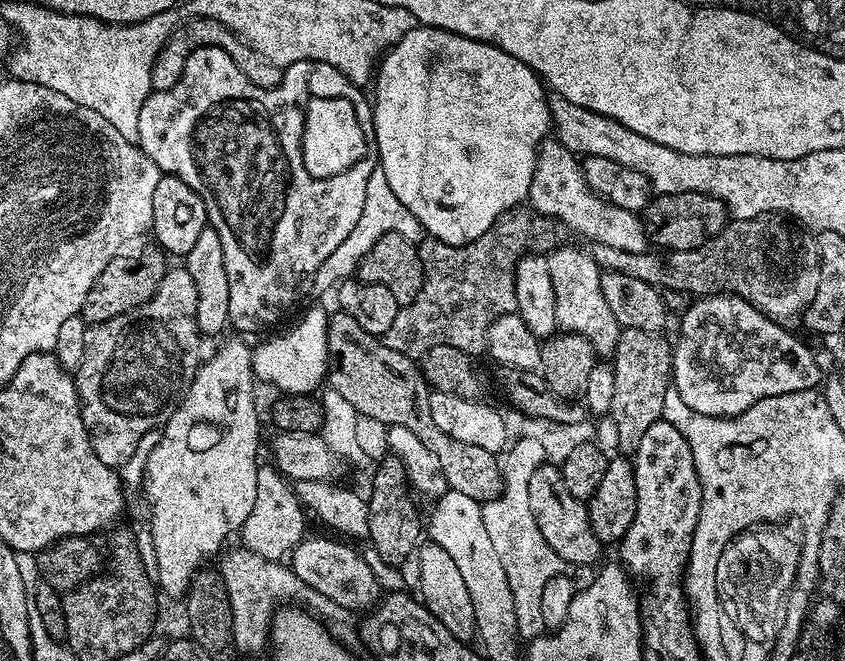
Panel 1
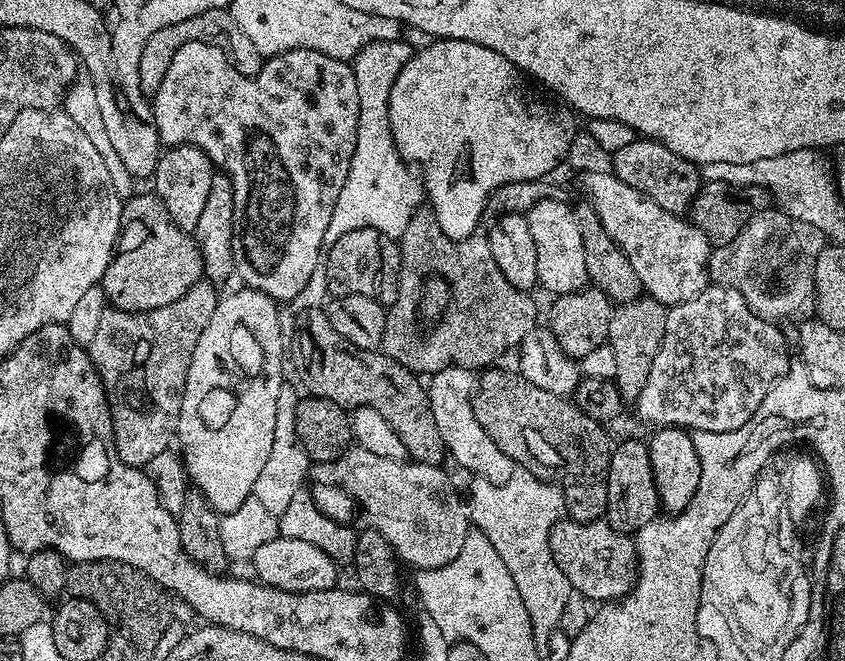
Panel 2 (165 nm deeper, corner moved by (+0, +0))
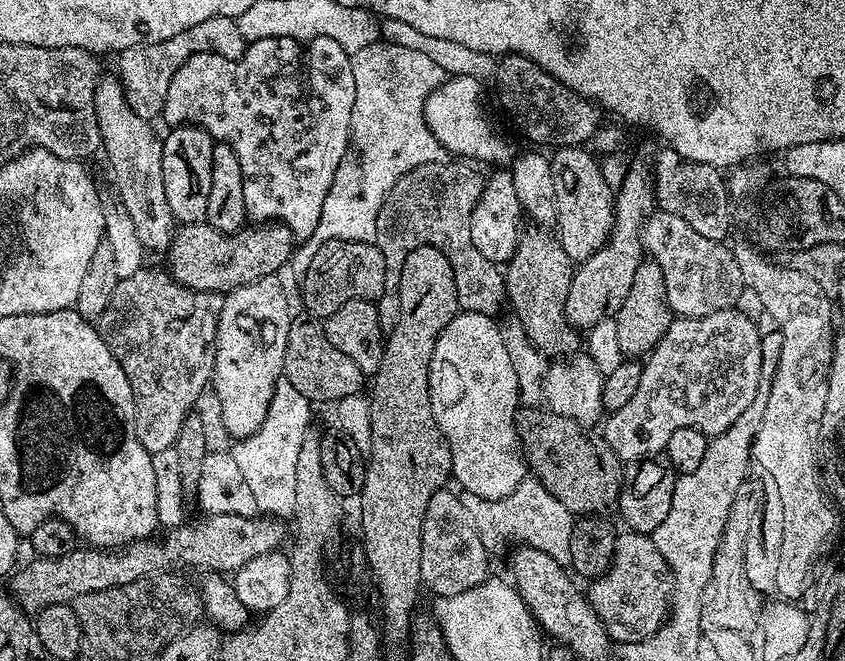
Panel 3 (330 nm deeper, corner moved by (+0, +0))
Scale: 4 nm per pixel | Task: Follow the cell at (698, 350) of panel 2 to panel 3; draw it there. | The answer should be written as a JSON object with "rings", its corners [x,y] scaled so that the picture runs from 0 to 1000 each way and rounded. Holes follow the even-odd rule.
{"rings":[[[867,463],[856,466],[854,469],[845,469],[845,475],[836,475],[834,478],[796,483],[786,510],[776,519],[776,525],[767,534],[764,543],[761,546],[755,587],[750,590],[750,599],[746,602],[746,608],[741,608],[741,614],[736,614],[736,620],[723,625],[714,637],[712,658],[715,667],[724,676],[729,690],[737,693],[740,697],[775,691],[789,679],[793,657],[798,651],[807,651],[808,648],[825,648],[826,651],[831,651],[839,663],[853,660],[859,651],[864,651],[864,644],[869,644],[869,638],[873,638],[876,629],[882,628],[886,622],[884,617],[893,608],[895,596],[898,590],[899,595],[902,590],[902,581],[899,587],[899,567],[904,563],[904,520],[899,516],[899,502],[895,498],[893,487],[883,474],[875,472],[873,467],[875,464]]]}

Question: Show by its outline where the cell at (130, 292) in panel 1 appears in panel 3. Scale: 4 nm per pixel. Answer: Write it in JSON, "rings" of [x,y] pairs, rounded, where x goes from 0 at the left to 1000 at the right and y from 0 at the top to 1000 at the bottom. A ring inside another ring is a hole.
{"rings":[[[245,336],[240,339],[213,339],[206,351],[206,377],[208,375],[208,401],[201,405],[208,428],[228,436],[236,442],[258,442],[269,445],[288,430],[302,424],[322,421],[327,410],[347,392],[348,359],[343,346],[334,336],[308,336],[297,345],[290,342],[283,351],[260,351],[250,345]]]}

